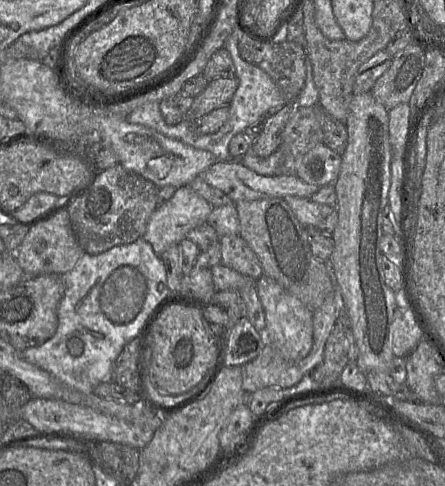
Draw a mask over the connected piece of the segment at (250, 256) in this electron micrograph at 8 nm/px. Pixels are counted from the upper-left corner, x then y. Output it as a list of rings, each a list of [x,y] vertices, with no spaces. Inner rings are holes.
[[[240,234],[221,237],[220,246],[223,265],[254,281],[263,275],[257,255]]]

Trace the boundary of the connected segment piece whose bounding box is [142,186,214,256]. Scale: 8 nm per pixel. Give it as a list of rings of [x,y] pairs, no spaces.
[[[189,186],[177,188],[173,197],[153,212],[142,239],[149,242],[154,252],[161,256],[170,246],[179,245],[186,239],[191,230],[206,223],[213,208]]]

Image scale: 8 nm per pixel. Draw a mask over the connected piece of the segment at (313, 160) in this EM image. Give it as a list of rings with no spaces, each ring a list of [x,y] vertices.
[[[322,142],[301,157],[296,175],[306,183],[318,187],[335,184],[340,173],[341,160],[342,155]]]

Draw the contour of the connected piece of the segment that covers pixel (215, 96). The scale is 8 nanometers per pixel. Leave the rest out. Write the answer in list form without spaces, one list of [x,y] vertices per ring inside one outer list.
[[[216,78],[208,82],[206,88],[196,97],[184,115],[185,120],[196,121],[212,110],[229,105],[239,81],[233,78]]]

